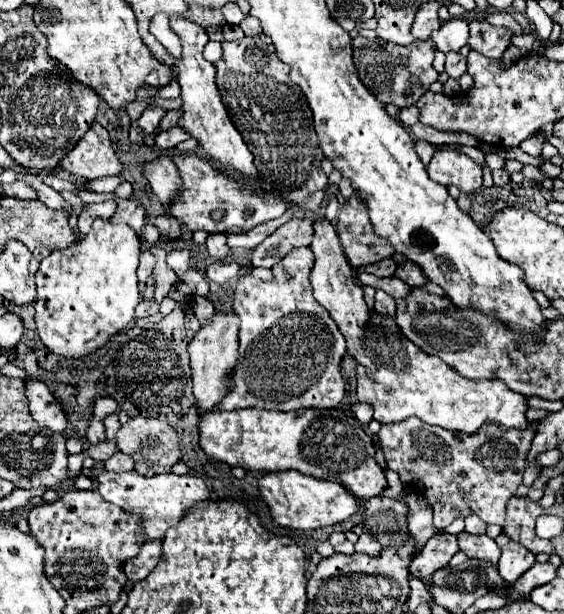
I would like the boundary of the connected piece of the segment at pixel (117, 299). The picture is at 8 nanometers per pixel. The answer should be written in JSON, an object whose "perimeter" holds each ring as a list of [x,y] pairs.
{"perimeter":[[[97,217],[91,233],[71,247],[53,251],[41,261],[35,275],[35,323],[45,347],[65,357],[83,357],[105,345],[111,335],[125,329],[139,303],[137,265],[143,239],[127,223]]]}

